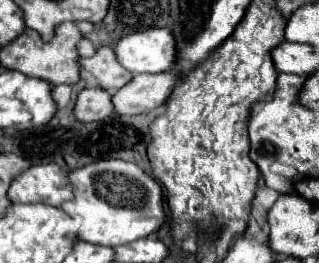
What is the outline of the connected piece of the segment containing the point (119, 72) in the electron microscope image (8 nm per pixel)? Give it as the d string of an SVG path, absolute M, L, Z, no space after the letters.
M99 47L93 57L79 59L79 67L91 73L99 81L99 87L109 91L111 95L127 85L127 81L131 81L133 77L131 73L127 73L127 69L119 65L111 47Z

